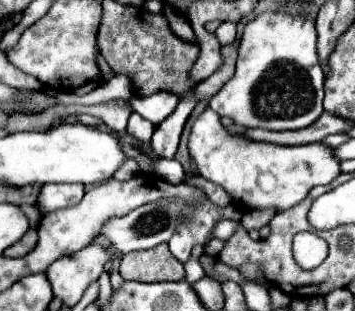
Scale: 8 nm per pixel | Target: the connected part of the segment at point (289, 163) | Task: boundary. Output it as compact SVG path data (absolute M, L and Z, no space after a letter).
M205 108L195 120L189 150L191 158L197 162L199 174L219 184L231 196L231 204L237 208L275 208L281 212L299 204L313 186L329 184L335 176L339 176L339 160L333 158L331 148L323 144L275 146L251 142L239 134L229 134L221 126L219 114L215 114L211 108Z

